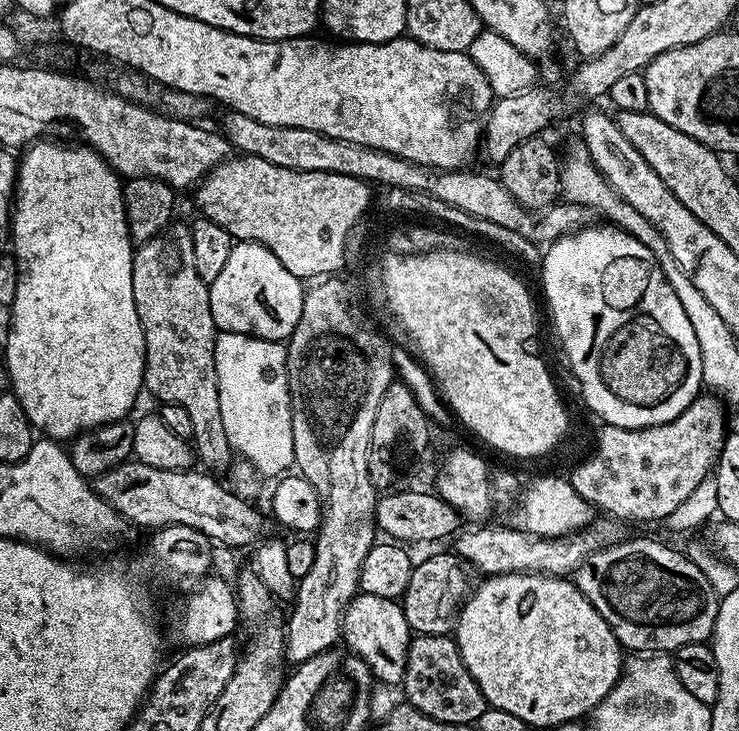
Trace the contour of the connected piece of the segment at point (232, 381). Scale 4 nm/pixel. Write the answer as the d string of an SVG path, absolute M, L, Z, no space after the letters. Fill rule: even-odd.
M220 332L216 337L216 385L222 406L222 426L226 426L226 438L233 453L252 463L261 477L279 478L285 475L294 464L287 343L260 340L256 336L243 336L237 332Z

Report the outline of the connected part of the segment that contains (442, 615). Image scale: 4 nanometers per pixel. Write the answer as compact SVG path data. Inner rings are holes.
M455 551L436 552L417 563L410 574L410 586L406 586L402 603L406 622L413 633L421 636L447 636L460 619L460 610L470 595L468 572L463 560Z

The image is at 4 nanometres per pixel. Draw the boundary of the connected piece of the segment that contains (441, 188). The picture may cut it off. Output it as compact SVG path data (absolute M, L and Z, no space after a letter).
M228 110L225 113L222 134L237 153L257 156L262 158L262 162L271 162L274 166L282 166L286 170L342 174L355 180L363 180L370 186L385 185L428 192L434 198L440 198L442 202L448 202L458 210L516 230L518 234L535 242L559 240L560 237L567 236L569 232L574 232L589 223L589 209L567 202L553 204L552 207L544 209L542 215L537 218L515 200L510 190L506 190L506 186L501 184L495 175L487 176L484 172L472 172L473 170L442 172L424 168L420 164L383 152L380 148L358 146L345 140L330 138L326 134L318 134L318 130L306 130L302 126L270 126L241 112Z

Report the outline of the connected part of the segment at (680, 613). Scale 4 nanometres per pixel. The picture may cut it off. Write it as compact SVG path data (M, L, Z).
M622 540L591 552L574 573L577 590L606 618L621 649L632 654L671 654L687 644L705 643L716 625L720 597L702 570L688 554L668 544Z

